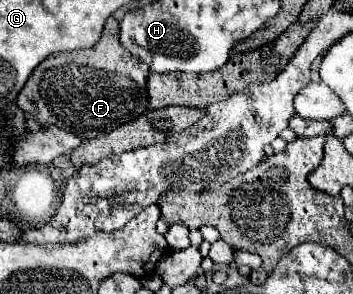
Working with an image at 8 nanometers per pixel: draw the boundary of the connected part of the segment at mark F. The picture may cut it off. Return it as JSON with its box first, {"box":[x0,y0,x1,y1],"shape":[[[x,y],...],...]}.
{"box":[17,17,149,139],"shape":[[[109,17],[95,47],[71,53],[53,53],[41,61],[21,89],[17,105],[25,113],[35,115],[41,127],[55,125],[79,135],[81,139],[93,139],[149,111],[147,75],[149,67],[121,47],[119,21]]]}

